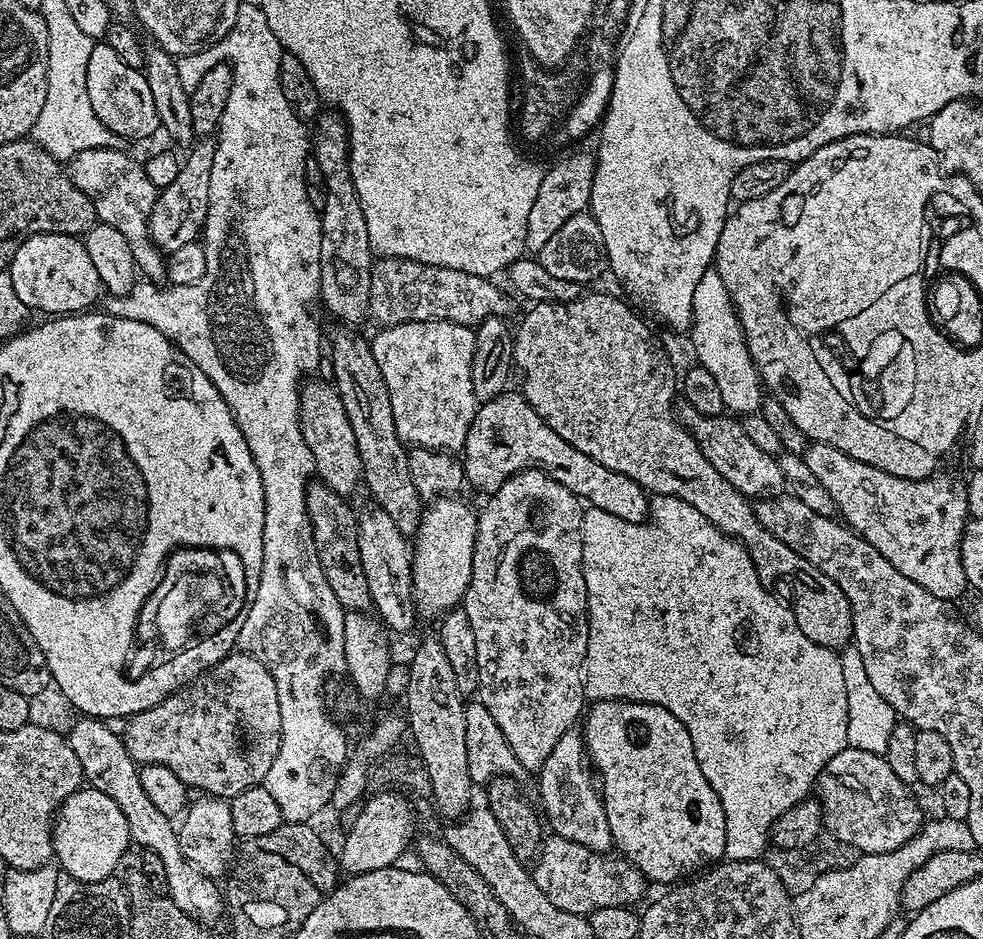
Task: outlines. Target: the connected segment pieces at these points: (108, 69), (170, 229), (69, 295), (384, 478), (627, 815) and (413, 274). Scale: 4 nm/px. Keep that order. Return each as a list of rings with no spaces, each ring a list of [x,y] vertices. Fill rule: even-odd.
[[[108,43],[92,45],[90,66],[86,66],[86,90],[90,93],[90,106],[111,132],[123,136],[125,141],[144,140],[157,134],[160,122],[157,107],[150,94],[149,83],[141,69],[126,66]]]
[[[215,135],[199,137],[191,145],[188,157],[183,157],[178,176],[165,188],[159,189],[152,213],[148,219],[148,235],[161,252],[169,254],[186,243],[201,239],[208,223],[210,202],[210,166],[214,166]]]
[[[38,234],[30,237],[14,254],[7,272],[14,282],[15,293],[37,313],[79,314],[89,311],[102,296],[98,273],[84,249],[83,239],[62,234]]]
[[[338,334],[332,342],[332,378],[336,392],[342,398],[342,406],[345,407],[346,418],[353,427],[354,440],[357,443],[358,454],[362,460],[362,482],[365,489],[368,488],[374,500],[373,503],[394,519],[400,533],[405,537],[415,535],[420,525],[424,502],[420,499],[417,488],[414,486],[410,475],[407,447],[397,437],[397,427],[394,426],[393,410],[390,407],[389,391],[386,390],[385,380],[382,378],[378,364],[374,362],[371,343],[348,334]]]
[[[598,700],[583,717],[582,735],[588,759],[598,777],[600,795],[604,798],[606,822],[610,822],[615,851],[635,866],[645,880],[653,885],[672,886],[681,877],[691,877],[725,859],[726,814],[722,814],[722,802],[718,794],[714,794],[710,782],[706,782],[706,774],[702,774],[698,758],[694,758],[694,742],[690,742],[686,726],[682,726],[670,710],[653,704],[629,704],[626,700]],[[624,714],[630,714],[640,722],[642,718],[648,722],[650,740],[646,746],[632,750],[626,742],[622,726]]]
[[[389,256],[377,259],[372,265],[368,310],[371,319],[376,319],[380,326],[427,320],[449,320],[475,326],[491,316],[509,315],[503,290],[487,276]]]

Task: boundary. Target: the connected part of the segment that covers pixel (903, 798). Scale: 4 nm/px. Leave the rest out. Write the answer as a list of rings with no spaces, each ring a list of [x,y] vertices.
[[[846,747],[818,772],[818,799],[824,815],[824,828],[841,845],[857,853],[886,854],[906,846],[926,822],[920,804],[912,797],[913,789],[902,782],[890,768],[885,755]]]

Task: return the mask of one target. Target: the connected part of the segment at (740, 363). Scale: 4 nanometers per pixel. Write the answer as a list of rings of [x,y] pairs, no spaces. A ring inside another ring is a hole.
[[[715,267],[708,268],[706,274],[702,274],[698,287],[694,289],[691,336],[692,348],[696,351],[695,363],[710,370],[722,393],[725,409],[732,414],[759,413],[764,403],[766,388],[748,349],[750,340],[746,335],[745,325],[738,318],[736,307],[730,298],[730,290],[726,290],[726,282],[722,282]]]

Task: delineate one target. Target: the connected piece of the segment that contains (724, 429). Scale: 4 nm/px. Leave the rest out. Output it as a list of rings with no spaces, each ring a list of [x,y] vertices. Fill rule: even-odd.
[[[685,402],[677,403],[675,409],[676,419],[692,435],[694,442],[698,442],[702,454],[706,454],[710,461],[710,466],[714,466],[714,470],[718,470],[718,474],[722,474],[722,478],[726,478],[726,482],[730,482],[730,486],[737,488],[743,496],[767,498],[781,495],[785,491],[786,481],[779,459],[758,450],[758,446],[754,446],[754,441],[746,435],[744,425],[739,419],[728,414],[706,417]]]

